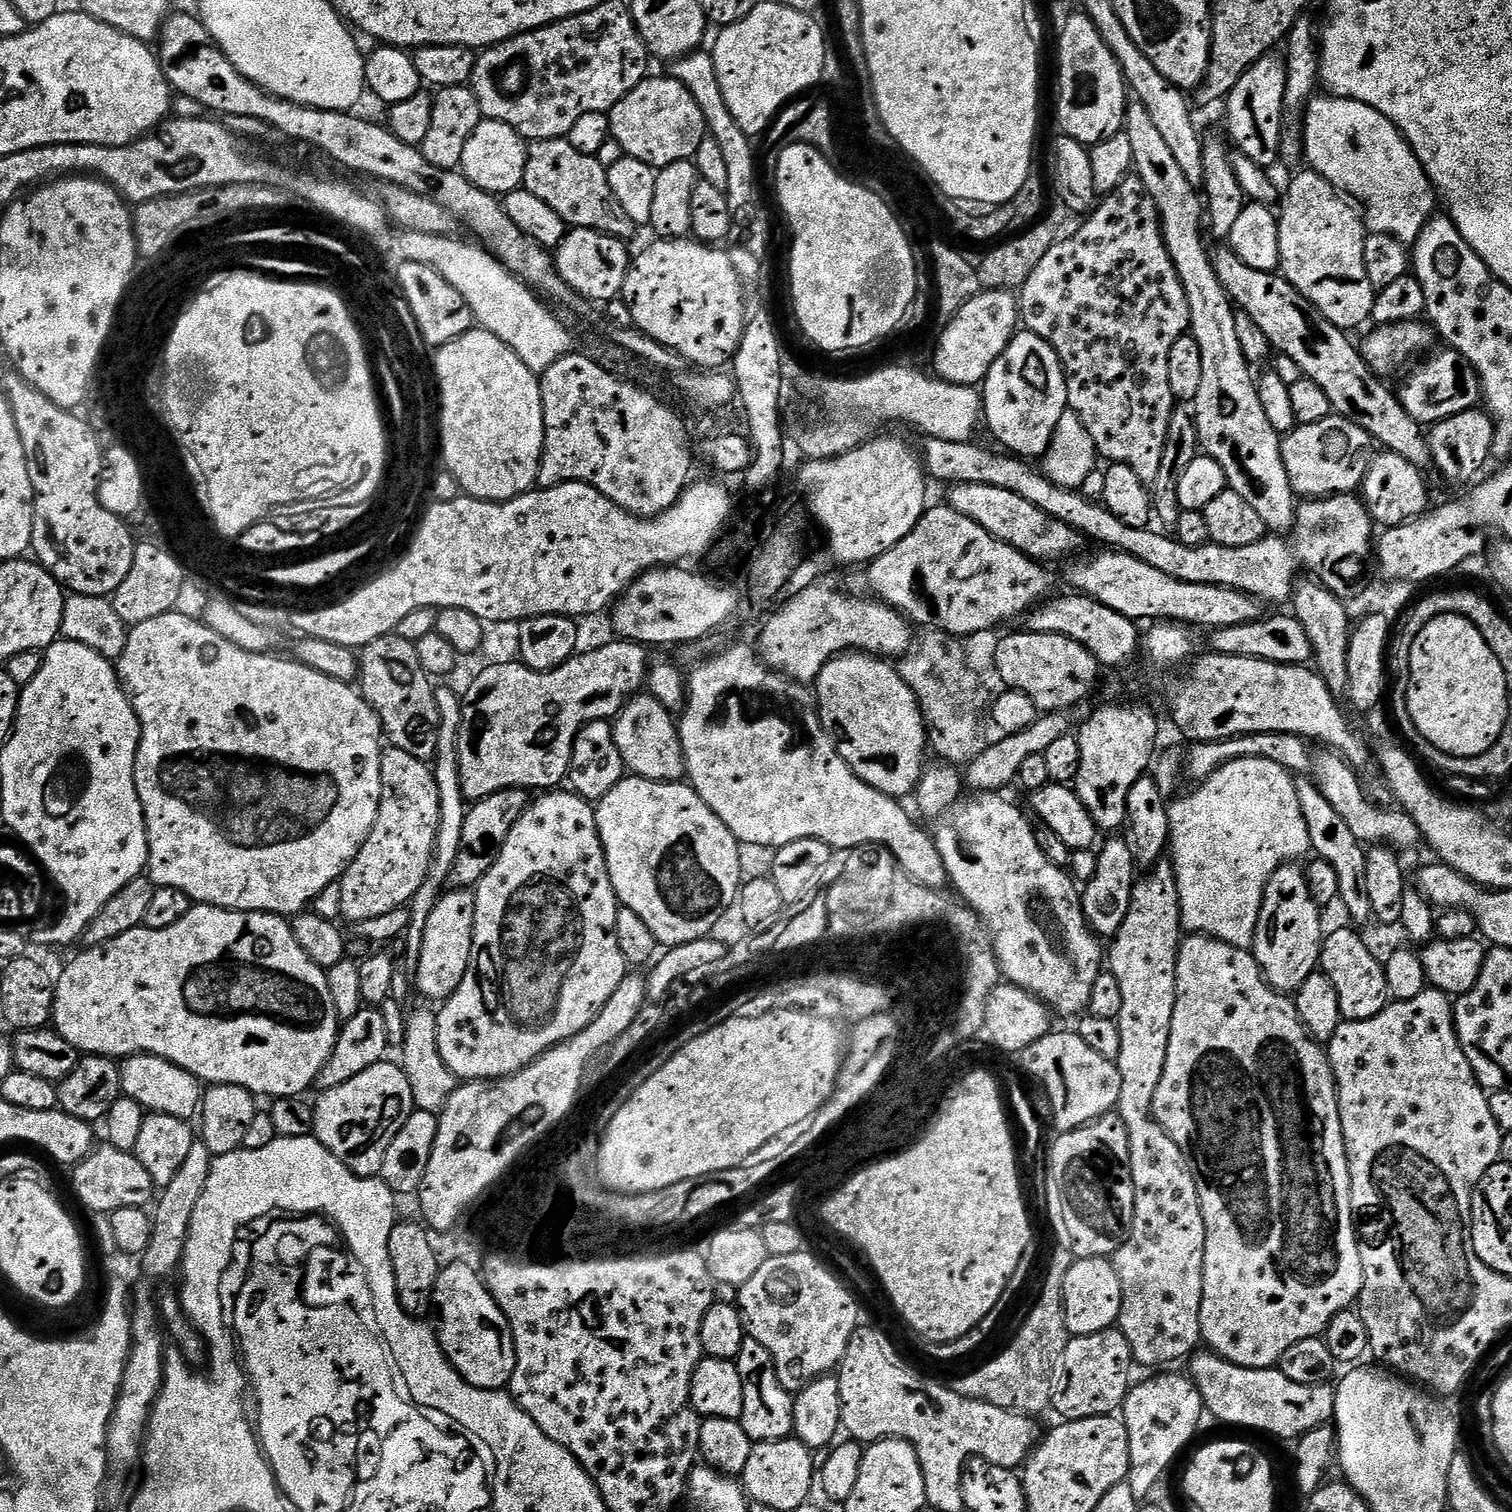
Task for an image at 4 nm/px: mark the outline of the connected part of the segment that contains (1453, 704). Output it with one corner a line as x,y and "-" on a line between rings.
1454,614
1436,616
1414,638
1414,646
1410,650
1410,674
1412,679
1407,685
1408,713
1416,729
1431,744
1438,746
1451,756
1479,758
1488,753
1498,742
1502,728
1506,726
1506,718
1510,714
1508,708
1508,688
1510,682
1498,662
1498,658
1486,646
1486,638
1469,620

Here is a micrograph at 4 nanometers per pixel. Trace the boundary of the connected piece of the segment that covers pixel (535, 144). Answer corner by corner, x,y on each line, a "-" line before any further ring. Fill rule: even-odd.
567,138
558,140
533,140
527,145
528,157
526,158
526,170
524,171
523,187
530,194
534,194
538,198
542,198
542,202
546,202
546,206
550,206
550,210
554,210
554,214
558,214
558,218
562,218
564,223
572,228
589,228
590,230
598,230
605,232
607,236
617,236
619,240
631,241
631,236
638,232
638,226
630,218
626,218
626,210
622,210
622,206
618,206
618,198
614,198
614,190
610,190
610,182
608,181
608,169
601,166
594,156
587,156
578,150
574,150
574,146
570,146

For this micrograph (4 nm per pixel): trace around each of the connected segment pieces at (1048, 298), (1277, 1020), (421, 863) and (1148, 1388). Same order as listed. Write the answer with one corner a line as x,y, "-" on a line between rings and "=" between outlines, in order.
1135,174
1127,176
1114,191
1107,193
1087,213
1086,219
1088,221
1073,236
1065,235
1057,240
1054,246
1050,246
1050,250
1046,250
1042,262
1038,262
1038,266
1034,266
1034,274
1030,274
1030,278
1026,278
1026,282
1018,290
1020,320
1027,331
1038,334
1038,338
1048,341
1048,345
1055,348
1060,355
1060,362
1064,366
1064,376
1068,380
1068,407
1080,415
1082,426
1086,426
1086,430
1090,430
1090,438
1094,438
1097,453
1103,459
1105,456
1105,461
1130,466
1134,470
1134,474
1138,474
1138,478
1142,478
1142,482
1150,486
1156,481
1158,465
1162,463
1166,430
1170,426
1170,418
1174,411
1174,397
1170,390
1170,346
1174,346
1178,337
1189,331
1190,306
1186,298
1186,290
1178,278
1174,262
1164,245
1160,215
1139,176
=
1188,934
1181,939
1180,953
1176,963
1176,1005
1174,1006
1174,1018
1170,1022
1170,1046
1166,1050
1166,1070
1162,1070
1162,1082
1158,1082
1158,1090
1154,1094
1154,1106
1152,1115
1178,1142
1181,1150
1188,1155
1192,1161
1192,1173
1198,1186
1198,1198
1202,1206
1202,1218
1206,1226
1206,1254
1204,1255
1204,1273
1202,1274
1202,1310
1200,1311
1200,1334
1203,1343
1215,1355
1228,1360
1231,1364
1237,1364
1243,1368
1275,1368
1279,1365
1282,1354
1294,1346
1294,1342
1303,1340
1314,1340
1323,1337
1328,1324
1340,1312
1347,1312
1359,1301
1360,1291
1364,1289
1364,1271
1362,1270
1362,1254
1360,1253
1360,1241
1356,1225
1354,1223
1354,1213
1352,1211
1352,1179
1350,1178
1350,1166
1348,1165
1348,1151
1344,1145
1344,1135
1342,1134
1342,1118
1340,1117
1340,1107
1336,1097
1336,1080
1332,1076
1332,1068
1328,1065
1327,1051
1317,1041
1309,1036
1304,1029
1304,1023
1300,1020
1300,1015
1295,1003
1287,995
1281,994
1274,988
1269,988
1267,980
1264,979
1260,964
1255,956
1247,948
1235,948
1221,940
1215,940
1213,936
1202,936
1199,934
=
388,746
380,753
380,781
380,809
370,838
338,881
340,912
351,922
378,918
378,914
390,914
390,910
408,906
422,886
431,868
432,855
435,854
439,828
439,790
433,769
425,761
406,754
406,750
=
1162,1372
1138,1385
1136,1383
1129,1389
1124,1399
1124,1407
1120,1416
1127,1430
1127,1445
1130,1446
1130,1466
1126,1483
1138,1501
1147,1501
1151,1496
1152,1488
1161,1480
1166,1470
1171,1466
1176,1456
1189,1444
1195,1436
1198,1426
1205,1413
1204,1400
1201,1398
1200,1388
1195,1381
1187,1375
1170,1374

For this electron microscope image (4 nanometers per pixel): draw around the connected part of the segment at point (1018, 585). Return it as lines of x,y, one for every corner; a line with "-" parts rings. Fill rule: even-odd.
941,506
941,508
929,507
924,513
924,517
914,526
914,530
910,534
906,534
906,538
902,538
902,542
898,542
898,546
894,546
890,550
886,550
886,554
882,554
877,560
872,561
863,569
864,572
864,588
863,591
869,597
878,598
881,604
888,604
895,612
899,612
905,620
913,625
927,626
932,630
948,632
951,636
957,638
965,638
964,636
972,636
975,632
988,632
991,628
996,628
999,624
1004,624
1007,620
1012,620
1015,616
1023,617
1032,611
1037,604
1049,599
1052,588
1052,576
1047,572
1043,563
1031,560
1026,554
1019,552
1014,546
1010,546
1006,542
1002,542
998,538
994,538
990,534
986,534
986,530
982,530
982,526
978,526
978,522
970,522
970,518
966,518
966,514
958,514
958,510

